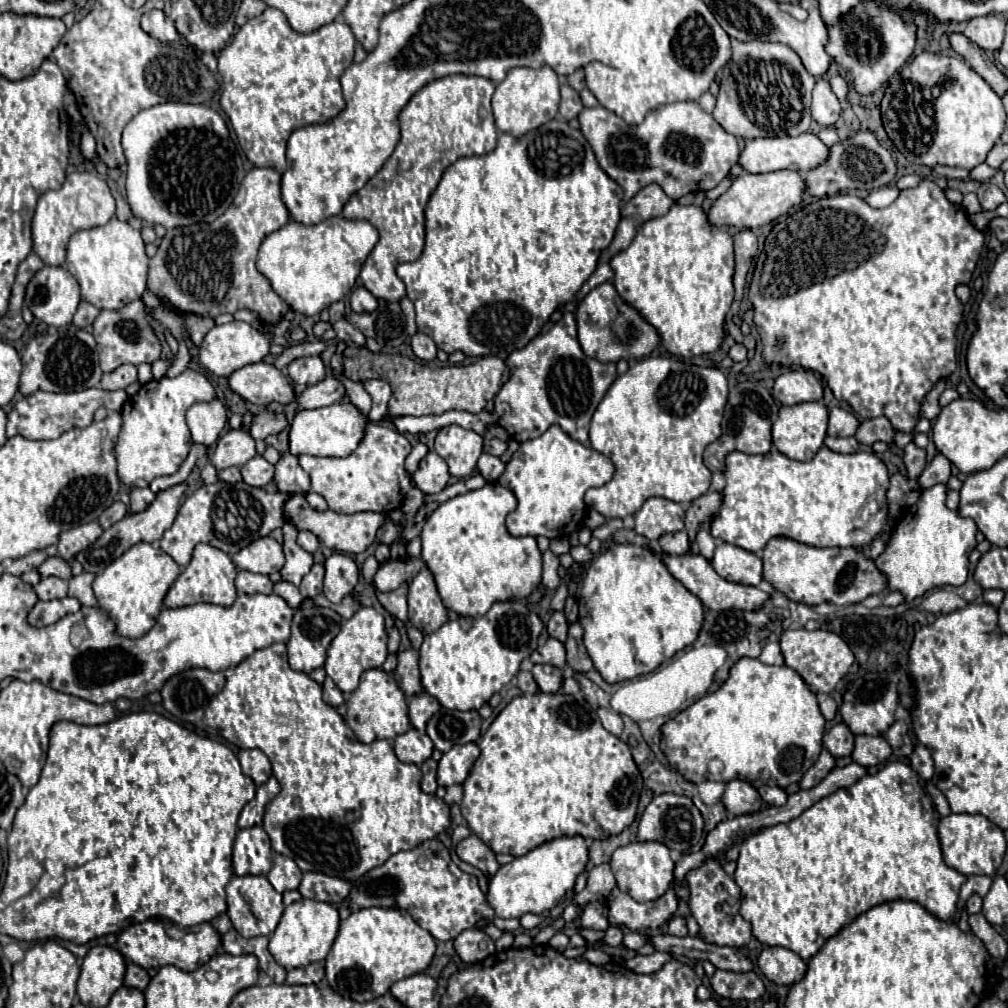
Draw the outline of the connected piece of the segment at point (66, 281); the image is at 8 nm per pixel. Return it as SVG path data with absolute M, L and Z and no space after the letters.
M45 266L29 282L25 306L51 326L65 326L79 306L79 284L63 266Z

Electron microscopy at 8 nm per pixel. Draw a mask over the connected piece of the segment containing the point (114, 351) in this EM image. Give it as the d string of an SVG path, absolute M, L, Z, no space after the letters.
M135 300L127 304L123 310L101 310L97 320L93 322L93 336L97 338L99 362L105 374L123 364L133 364L133 366L139 366L143 362L153 364L161 358L161 342L145 318L143 300Z

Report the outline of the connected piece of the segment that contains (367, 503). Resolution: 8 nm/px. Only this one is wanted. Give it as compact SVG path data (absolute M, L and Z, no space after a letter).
M369 422L363 442L345 458L299 456L299 466L311 476L311 490L321 494L333 512L381 512L389 514L403 506L407 492L413 488L411 474L405 470L405 458L411 452L409 440L393 426Z

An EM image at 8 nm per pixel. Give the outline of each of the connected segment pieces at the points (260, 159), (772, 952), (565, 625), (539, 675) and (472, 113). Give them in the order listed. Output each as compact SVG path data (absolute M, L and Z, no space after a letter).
M267 8L261 16L251 18L245 26L239 28L239 32L223 48L217 60L219 74L223 78L223 110L229 116L229 122L237 134L245 156L255 166L271 166L283 174L283 170L287 170L285 148L293 130L311 124L327 124L345 108L339 78L343 70L353 64L353 54L355 36L351 28L339 20L325 24L315 32L299 34L289 26L281 10Z
M781 946L765 948L757 964L771 982L785 986L793 986L795 982L801 982L801 978L807 972L807 962L803 962L795 952Z
M555 612L551 616L551 620L547 622L547 630L549 630L549 636L565 642L567 640L567 630L569 630L569 622L565 618L563 612Z
M533 666L533 678L541 692L559 692L563 684L563 670L555 666Z
M445 76L439 80L429 82L419 90L409 104L403 108L399 122L401 122L401 140L395 150L395 154L387 160L379 172L367 182L365 188L361 188L357 194L349 198L349 202L343 208L343 216L349 220L367 220L379 230L379 242L369 254L369 258L363 264L361 280L363 286L375 296L383 298L387 302L399 302L405 298L405 284L395 274L395 268L403 262L413 262L421 256L423 244L425 244L425 206L437 188L441 174L449 164L459 160L461 156L483 156L495 150L497 146L497 128L495 118L491 112L491 96L495 92L495 84L481 76Z

